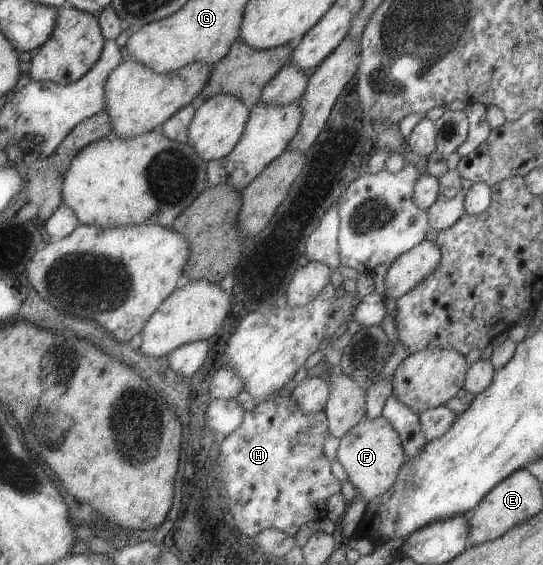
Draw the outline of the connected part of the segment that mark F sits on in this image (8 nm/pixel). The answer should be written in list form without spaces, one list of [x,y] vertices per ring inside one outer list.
[[[381,415],[371,420],[363,418],[363,420],[359,421],[353,428],[350,428],[343,434],[339,439],[336,460],[344,468],[347,474],[346,479],[353,484],[356,494],[361,496],[367,504],[367,502],[381,496],[381,494],[387,492],[387,490],[393,486],[397,473],[406,458],[400,443],[399,435],[393,430],[389,421]]]

